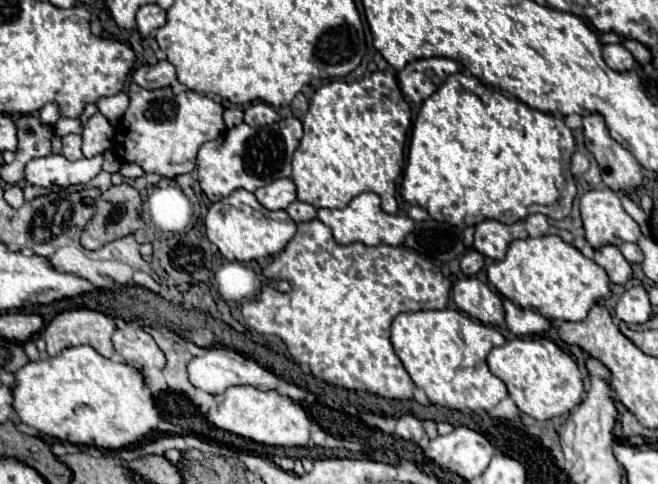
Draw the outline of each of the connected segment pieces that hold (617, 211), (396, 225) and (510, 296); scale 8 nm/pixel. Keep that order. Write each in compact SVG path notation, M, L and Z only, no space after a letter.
M609 188L589 190L581 196L581 218L585 240L593 250L637 242L641 232L637 222L623 210L621 200Z
M365 192L355 196L349 206L345 206L343 210L327 210L321 208L319 212L319 220L329 226L333 230L333 236L339 244L347 246L353 242L361 242L365 246L379 246L389 244L389 246L401 246L405 242L405 238L411 234L413 230L413 220L409 216L397 216L397 214L385 214L381 210L381 198L373 192Z
M559 236L513 240L505 258L487 268L487 278L503 298L521 308L537 310L551 320L585 320L591 306L609 296L605 270Z

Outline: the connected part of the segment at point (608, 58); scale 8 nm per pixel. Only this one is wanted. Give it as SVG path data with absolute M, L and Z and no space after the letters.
M607 44L603 48L603 58L611 68L619 68L621 72L635 66L633 54L627 48L623 48L621 44Z

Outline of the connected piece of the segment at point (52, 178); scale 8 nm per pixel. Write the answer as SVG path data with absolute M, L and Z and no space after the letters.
M45 156L45 158L33 158L25 166L25 180L31 186L73 186L73 184L85 184L91 178L95 178L101 172L103 156L95 156L91 160L81 158L75 162L65 160L63 156Z

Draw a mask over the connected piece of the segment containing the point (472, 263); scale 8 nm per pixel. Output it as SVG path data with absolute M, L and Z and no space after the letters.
M469 250L461 260L461 272L465 276L475 276L481 268L483 268L483 254L479 254L477 250Z

